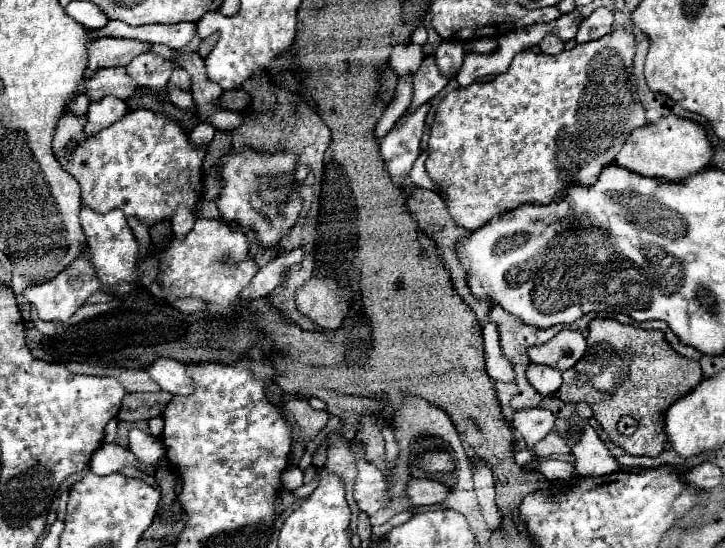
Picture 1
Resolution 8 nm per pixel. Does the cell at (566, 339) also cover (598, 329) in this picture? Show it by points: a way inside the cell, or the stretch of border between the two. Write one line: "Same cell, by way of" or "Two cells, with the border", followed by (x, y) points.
Two cells, with the border (562, 371), (574, 368), (575, 364), (577, 364), (577, 362), (580, 359), (582, 359), (582, 357), (585, 355), (585, 332)

